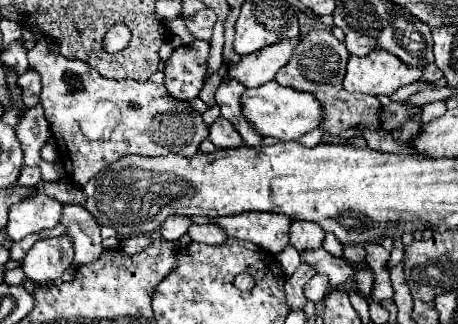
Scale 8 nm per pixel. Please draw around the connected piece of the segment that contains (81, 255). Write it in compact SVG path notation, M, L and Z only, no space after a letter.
M64 205L64 217L60 219L60 225L68 229L68 233L74 237L76 255L74 255L74 267L82 267L88 263L94 263L104 247L100 237L100 225L94 223L94 217L80 207L80 205Z

